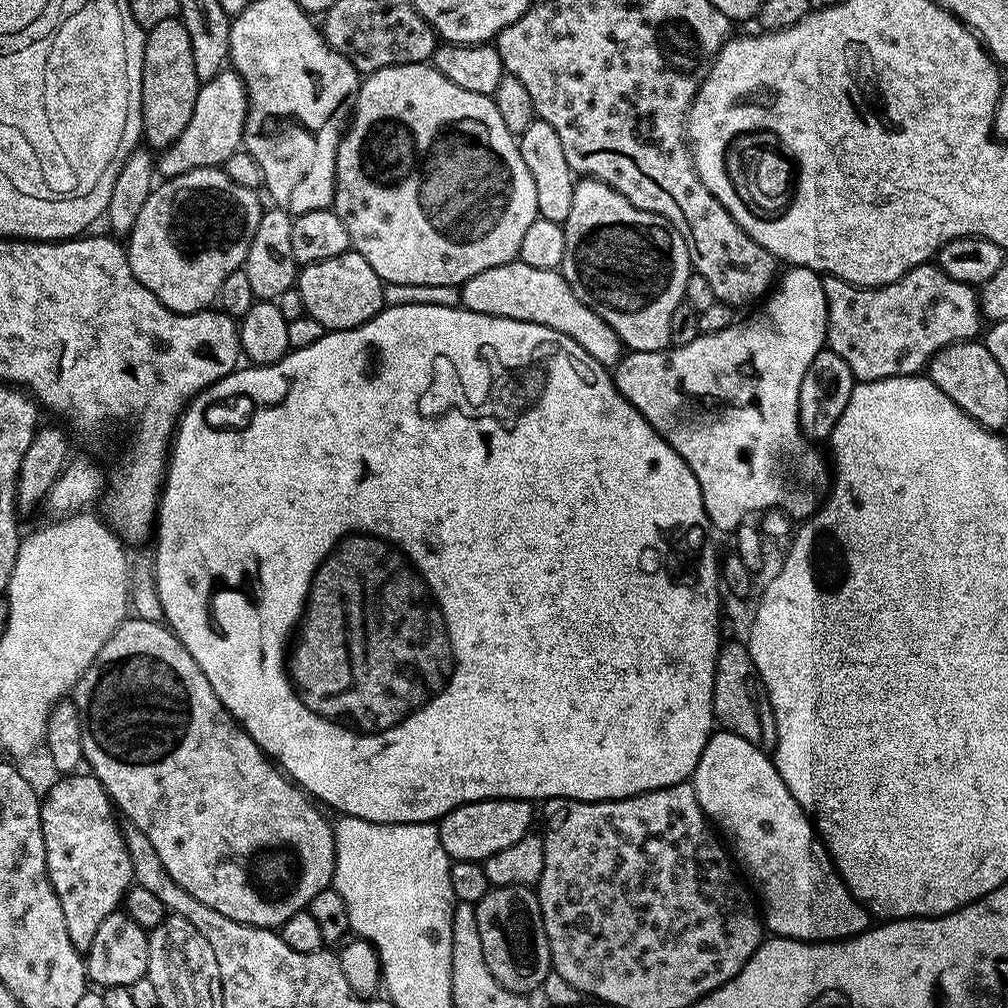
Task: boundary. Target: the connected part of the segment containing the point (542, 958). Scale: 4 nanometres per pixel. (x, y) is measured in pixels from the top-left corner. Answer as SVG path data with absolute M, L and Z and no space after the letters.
M528 886L492 888L475 903L474 907L478 922L478 938L482 938L482 954L486 958L486 966L490 966L490 974L494 974L494 978L498 978L500 985L511 992L532 994L532 991L540 990L548 973L553 971L553 967L537 893Z

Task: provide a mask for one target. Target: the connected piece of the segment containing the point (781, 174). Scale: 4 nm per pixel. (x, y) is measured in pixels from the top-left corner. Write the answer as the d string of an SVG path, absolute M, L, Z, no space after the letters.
M760 134L746 136L736 144L736 154L734 154L736 162L732 164L730 180L736 182L742 200L748 204L746 210L748 210L749 215L755 219L765 220L765 222L775 222L778 218L783 218L784 214L794 207L802 186L803 167L800 165L798 157L794 156L792 152L784 150L782 144L785 142L780 142L776 138L762 138Z

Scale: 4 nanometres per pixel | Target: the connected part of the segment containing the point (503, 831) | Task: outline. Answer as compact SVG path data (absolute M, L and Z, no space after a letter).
M479 800L458 806L439 821L440 841L453 861L482 862L506 846L514 846L518 838L529 835L533 805L527 800Z

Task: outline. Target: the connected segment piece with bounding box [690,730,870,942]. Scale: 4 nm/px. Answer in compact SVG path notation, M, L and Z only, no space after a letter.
M713 731L690 783L705 816L726 841L735 863L742 872L744 867L745 877L752 879L751 887L754 892L756 887L758 900L760 895L763 923L772 936L831 942L868 931L868 909L844 885L809 813L792 797L765 749L754 747L733 732Z

